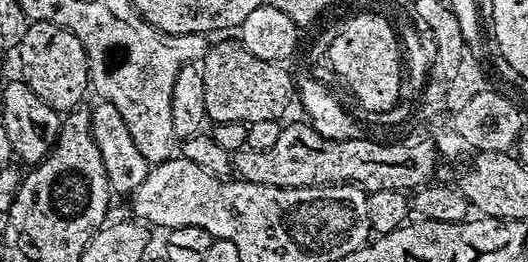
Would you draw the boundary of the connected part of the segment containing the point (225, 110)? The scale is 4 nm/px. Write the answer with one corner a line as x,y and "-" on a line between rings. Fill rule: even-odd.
238,41
212,43
203,55
199,71
205,110
212,123
278,121
295,98
295,80
278,63
253,57

